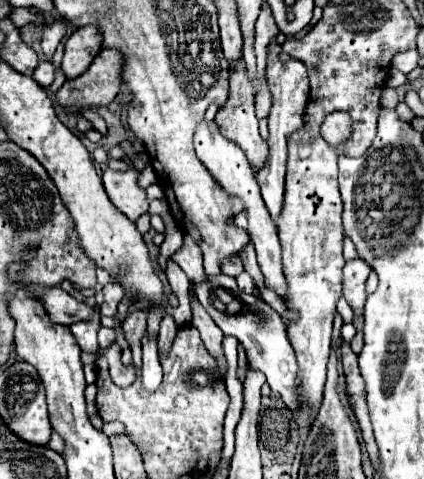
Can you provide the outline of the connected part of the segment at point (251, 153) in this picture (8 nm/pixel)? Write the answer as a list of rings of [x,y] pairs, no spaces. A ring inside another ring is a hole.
[[[239,60],[239,66],[235,66],[235,70],[231,70],[231,78],[229,78],[229,98],[227,102],[221,106],[221,110],[215,116],[215,122],[221,126],[221,132],[225,138],[237,142],[247,160],[255,166],[255,170],[263,168],[265,160],[267,160],[267,142],[261,138],[259,134],[259,120],[255,116],[255,88],[251,84],[251,78],[247,74],[245,68],[245,60]]]

